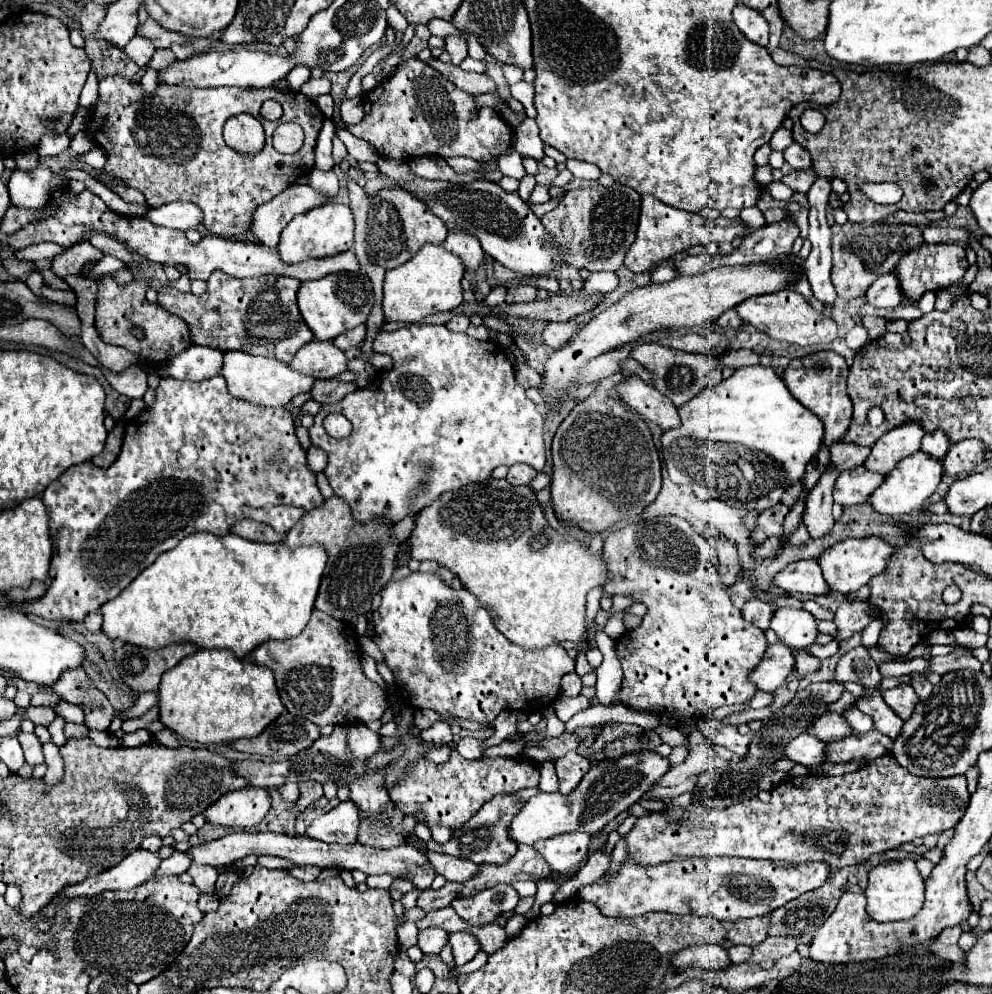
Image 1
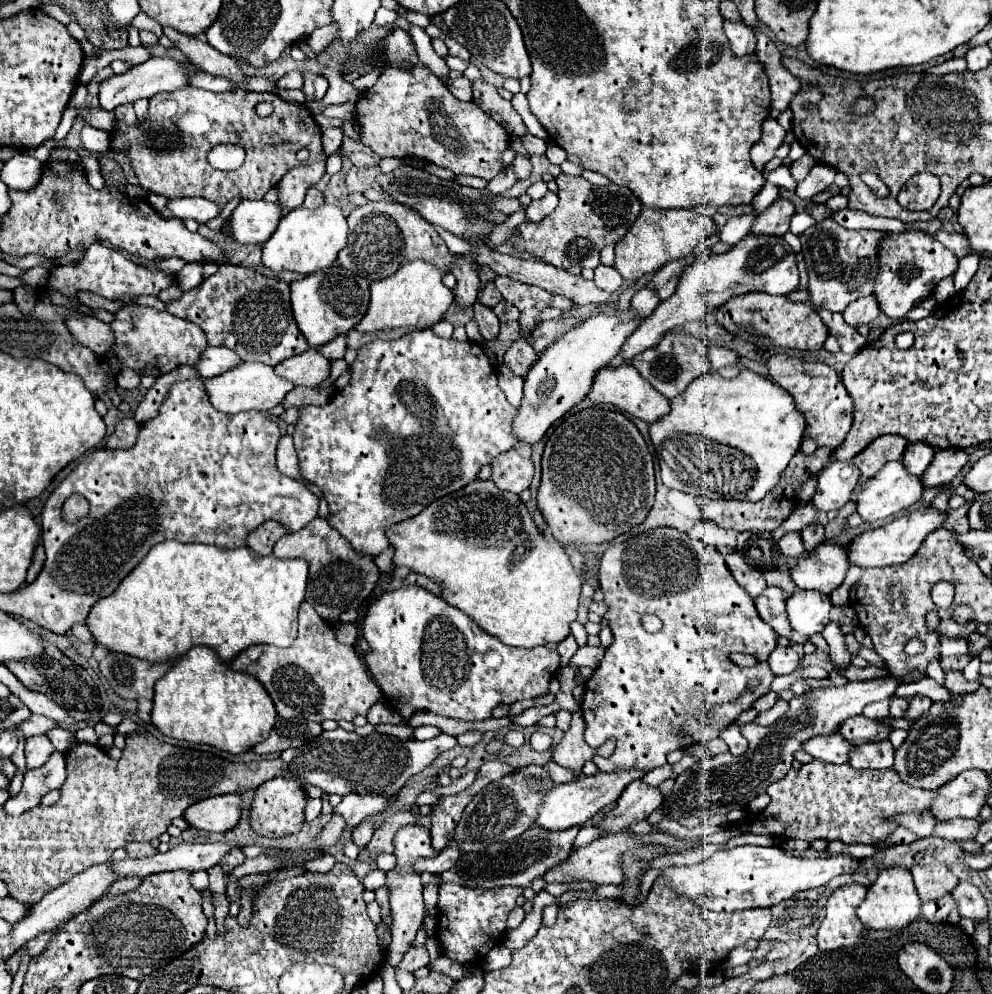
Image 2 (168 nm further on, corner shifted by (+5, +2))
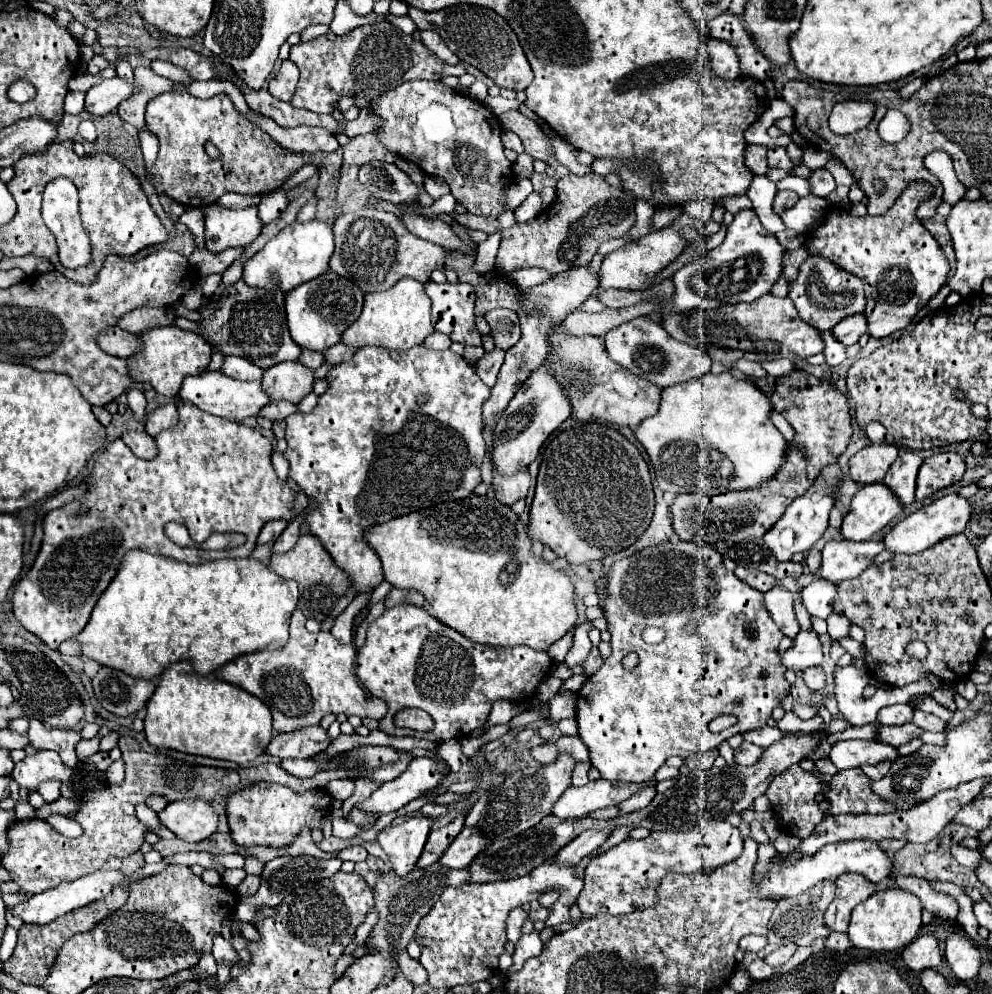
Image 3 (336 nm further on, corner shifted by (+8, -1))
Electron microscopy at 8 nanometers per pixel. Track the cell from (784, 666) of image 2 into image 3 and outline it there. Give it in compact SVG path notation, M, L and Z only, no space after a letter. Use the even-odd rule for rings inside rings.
M802 630L792 640L792 646L782 654L782 664L788 670L804 670L810 666L820 666L824 662L822 642L814 630Z

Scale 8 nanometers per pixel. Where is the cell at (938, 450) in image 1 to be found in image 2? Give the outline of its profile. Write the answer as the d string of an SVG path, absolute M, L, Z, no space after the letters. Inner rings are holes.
M917 441L917 445L913 445L913 443L907 445L903 461L905 461L905 467L909 473L923 475L923 471L933 461L933 455L935 455L935 449L929 449L929 445L921 445L921 441Z

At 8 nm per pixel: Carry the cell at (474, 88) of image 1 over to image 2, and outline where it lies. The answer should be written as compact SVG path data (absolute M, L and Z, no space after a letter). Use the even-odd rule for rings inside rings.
M479 79L479 81L473 81L471 83L471 89L473 89L473 101L485 111L489 113L497 123L505 125L505 129L515 135L515 137L523 137L527 135L527 127L525 123L521 121L519 113L513 109L511 101L505 101L499 93L497 93L497 87Z

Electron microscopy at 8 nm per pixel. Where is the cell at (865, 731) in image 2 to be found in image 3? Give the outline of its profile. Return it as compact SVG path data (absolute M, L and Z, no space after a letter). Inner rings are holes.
M904 724L904 726L880 726L880 742L890 744L890 746L902 746L918 736L922 736L924 730L918 728L916 724Z

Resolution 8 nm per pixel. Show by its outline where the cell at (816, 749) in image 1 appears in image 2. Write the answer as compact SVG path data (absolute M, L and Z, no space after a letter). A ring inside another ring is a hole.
M831 733L825 737L813 737L813 741L805 741L803 751L825 763L847 763L847 753L851 747L853 745L847 743L843 737Z

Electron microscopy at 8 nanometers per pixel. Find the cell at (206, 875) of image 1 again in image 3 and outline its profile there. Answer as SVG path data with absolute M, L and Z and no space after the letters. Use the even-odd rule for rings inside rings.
M222 936L214 938L214 948L212 948L212 956L218 964L226 964L226 966L234 966L238 962L238 954L232 948L232 944L228 940L224 940Z

